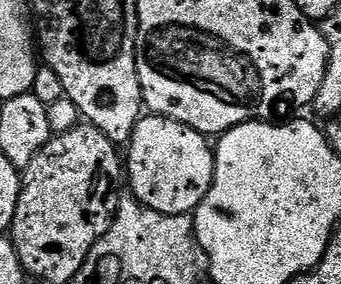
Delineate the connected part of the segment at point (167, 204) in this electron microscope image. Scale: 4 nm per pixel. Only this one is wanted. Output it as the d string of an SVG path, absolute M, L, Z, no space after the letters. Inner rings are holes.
M152 114L142 115L127 145L128 191L145 208L168 216L196 213L207 190L211 190L215 152L202 132L183 126L183 122Z

